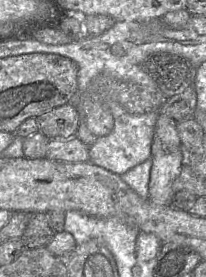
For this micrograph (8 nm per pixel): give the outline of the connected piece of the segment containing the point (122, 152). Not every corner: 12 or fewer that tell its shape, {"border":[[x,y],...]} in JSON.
{"border":[[109,103],[114,128],[76,136],[89,160],[122,175],[152,158],[158,111],[134,114]]}

